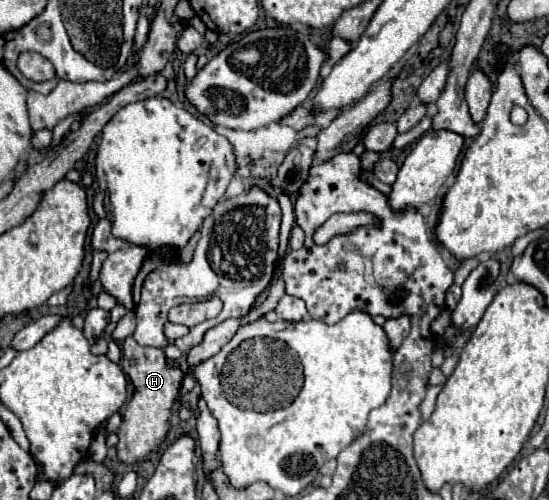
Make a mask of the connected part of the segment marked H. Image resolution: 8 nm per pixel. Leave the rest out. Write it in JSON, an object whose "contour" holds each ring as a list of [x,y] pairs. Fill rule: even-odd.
{"contour":[[[128,337],[122,343],[122,361],[120,361],[124,373],[130,377],[134,385],[134,395],[132,399],[122,407],[122,425],[118,429],[120,443],[116,445],[118,457],[124,463],[134,463],[134,461],[144,461],[148,459],[150,451],[166,437],[170,429],[170,415],[172,415],[172,403],[178,397],[182,377],[184,373],[180,367],[170,365],[162,349],[152,349],[152,347],[142,347],[138,345],[132,337]]]}

